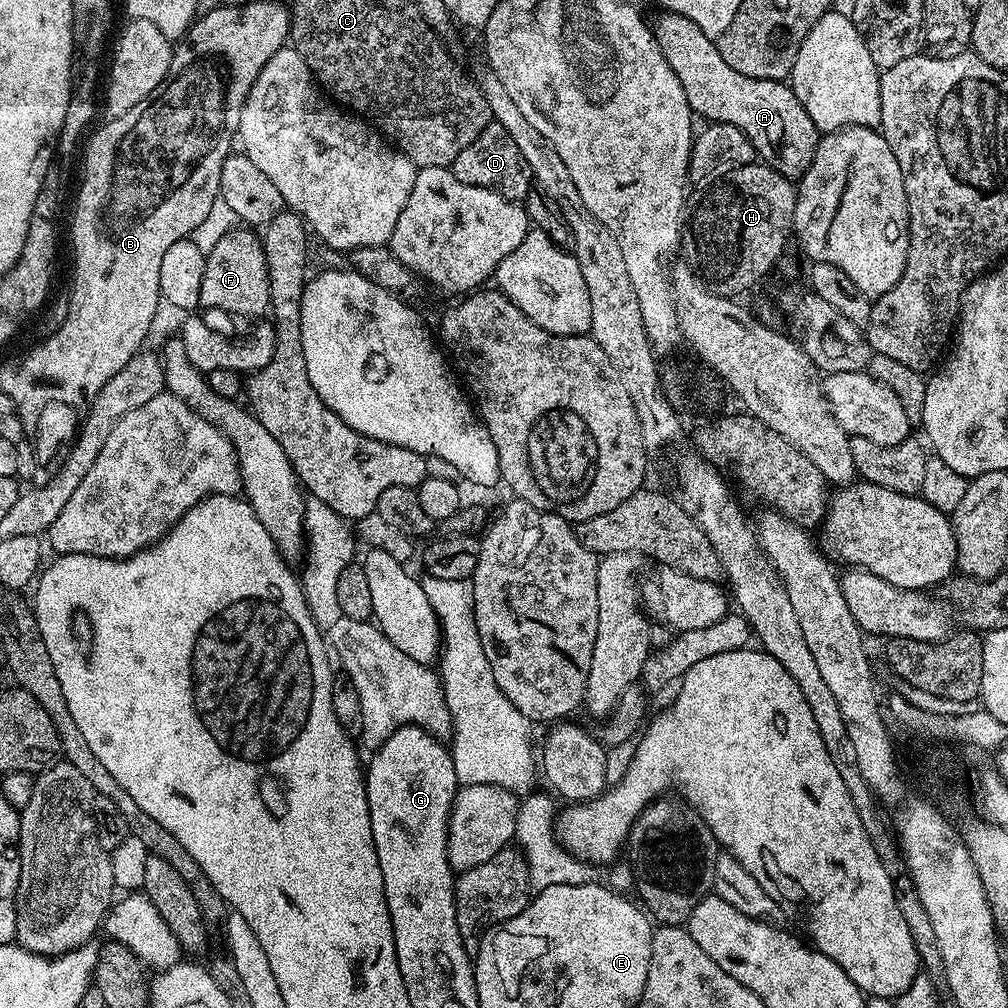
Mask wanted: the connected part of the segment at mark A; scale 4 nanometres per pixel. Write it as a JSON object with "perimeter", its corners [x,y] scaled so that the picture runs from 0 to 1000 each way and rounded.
{"perimeter":[[[656,11],[651,24],[646,25],[651,44],[657,50],[665,69],[673,77],[681,101],[698,121],[723,123],[733,129],[746,143],[746,148],[757,162],[766,164],[771,171],[783,177],[793,177],[808,157],[810,142],[814,132],[808,125],[804,113],[792,101],[781,82],[773,79],[740,77],[732,69],[724,69],[716,62],[709,39],[701,37],[688,21],[677,14]]]}

